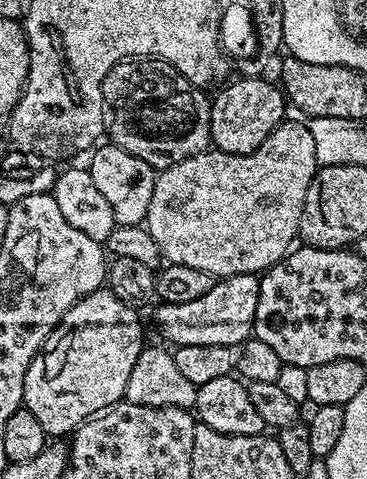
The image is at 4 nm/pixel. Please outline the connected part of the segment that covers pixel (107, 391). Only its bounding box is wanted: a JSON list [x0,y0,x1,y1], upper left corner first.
[23,286,146,437]

